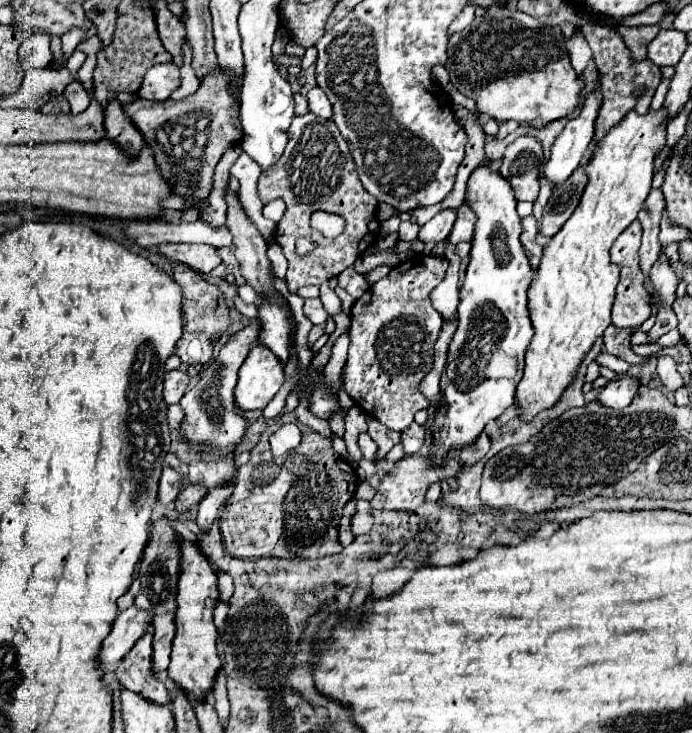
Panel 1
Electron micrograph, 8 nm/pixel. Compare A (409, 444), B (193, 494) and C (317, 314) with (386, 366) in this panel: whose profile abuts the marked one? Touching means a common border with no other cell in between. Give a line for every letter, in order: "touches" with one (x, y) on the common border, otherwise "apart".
A: touches (408, 427)
B: apart
C: apart

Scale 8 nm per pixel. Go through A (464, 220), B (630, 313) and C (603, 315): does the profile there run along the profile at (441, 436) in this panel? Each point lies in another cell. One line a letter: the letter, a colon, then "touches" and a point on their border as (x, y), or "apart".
A: touches (475, 220)
B: apart
C: touches (532, 334)

